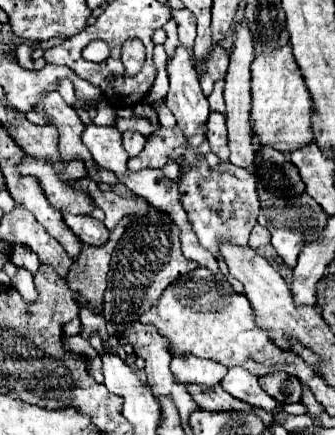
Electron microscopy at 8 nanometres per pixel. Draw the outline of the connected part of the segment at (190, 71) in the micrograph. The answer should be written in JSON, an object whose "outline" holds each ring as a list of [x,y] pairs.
{"outline":[[[185,46],[177,48],[175,58],[167,64],[167,72],[169,72],[169,94],[167,94],[165,104],[173,112],[173,116],[177,118],[177,124],[181,126],[183,134],[187,136],[189,148],[187,148],[183,160],[185,162],[195,162],[195,156],[199,154],[199,144],[205,140],[203,124],[209,118],[209,104],[207,104],[207,98],[203,96],[203,90],[199,86],[199,78],[195,74],[195,68],[193,68],[191,58],[189,58],[189,50]]]}

